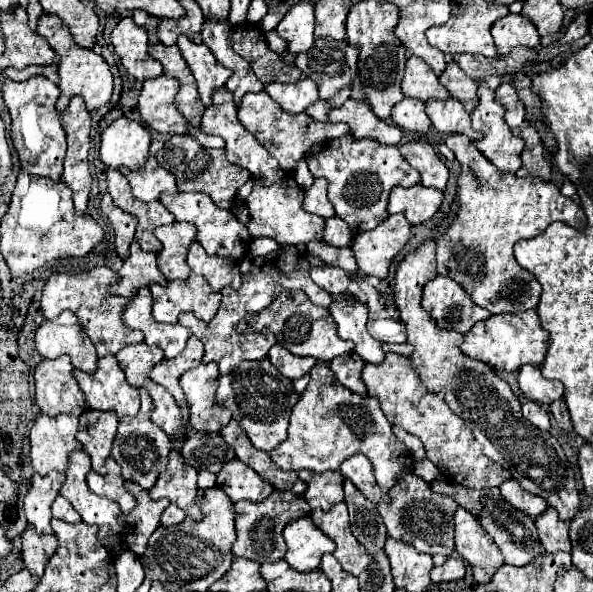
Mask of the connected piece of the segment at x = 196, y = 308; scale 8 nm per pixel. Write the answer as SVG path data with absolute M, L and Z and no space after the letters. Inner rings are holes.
M191 273L189 281L169 281L167 287L151 285L149 289L153 293L153 317L159 323L177 323L179 313L185 313L185 311L191 311L201 321L209 321L213 317L213 309L219 309L219 301L221 301L221 295L211 293L203 277L195 273Z

